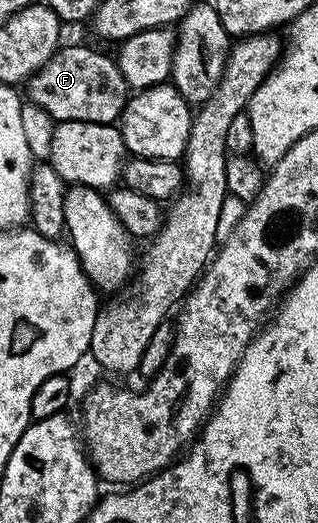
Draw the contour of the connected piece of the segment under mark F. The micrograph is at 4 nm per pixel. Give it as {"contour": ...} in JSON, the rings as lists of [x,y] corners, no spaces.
{"contour":[[[74,44],[59,47],[57,53],[50,58],[26,83],[27,99],[47,112],[55,123],[67,122],[68,120],[84,120],[86,123],[104,123],[113,125],[121,119],[123,108],[130,99],[130,89],[120,72],[117,61],[94,48]]]}

